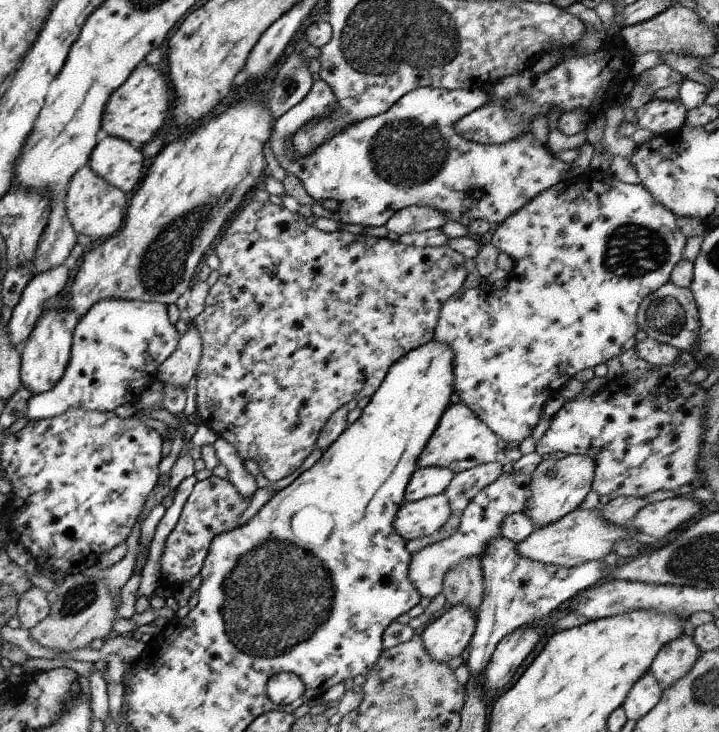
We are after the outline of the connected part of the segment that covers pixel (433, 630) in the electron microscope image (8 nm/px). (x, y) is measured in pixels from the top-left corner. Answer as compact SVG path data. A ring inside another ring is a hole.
M458 604L428 623L421 638L430 658L444 664L454 656L465 655L477 618L476 610Z

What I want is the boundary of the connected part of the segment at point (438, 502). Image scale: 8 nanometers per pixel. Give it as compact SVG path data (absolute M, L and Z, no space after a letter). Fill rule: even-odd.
M444 493L422 498L400 506L394 528L407 541L437 535L453 513Z

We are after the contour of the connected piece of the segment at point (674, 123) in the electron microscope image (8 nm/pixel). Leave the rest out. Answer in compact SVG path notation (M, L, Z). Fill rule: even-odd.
M654 97L646 106L635 110L637 128L644 128L654 132L654 135L663 135L675 131L686 122L687 108L677 100L658 100Z

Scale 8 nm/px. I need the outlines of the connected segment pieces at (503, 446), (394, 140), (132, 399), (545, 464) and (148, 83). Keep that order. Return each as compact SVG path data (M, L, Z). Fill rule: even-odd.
M451 402L428 440L426 448L420 454L417 468L446 467L456 475L484 463L513 464L522 457L518 446L519 444L506 442L496 436L466 404Z
M322 79L314 82L310 92L296 106L293 106L276 120L270 138L272 152L285 172L294 175L312 198L312 212L316 217L326 217L336 222L358 224L358 226L385 226L395 212L407 206L430 206L446 216L446 222L455 221L469 227L474 220L486 220L492 226L504 222L511 214L528 204L532 198L566 179L570 164L559 162L558 158L546 150L531 132L522 134L506 144L482 145L469 140L452 140L454 124L464 115L490 102L490 95L483 89L454 89L420 87L404 94L386 112L364 118L350 124L328 142L318 146L308 156L298 156L290 162L286 158L286 144L292 144L294 134L318 116L329 113L331 101L335 98L331 88ZM476 190L482 191L480 199L472 196Z
M115 298L96 302L75 327L70 360L62 378L52 390L31 396L27 419L47 419L69 408L112 412L126 403L138 403L142 392L157 381L160 362L156 356L160 352L164 352L164 358L170 356L178 348L180 337L168 318L168 305L161 302Z
M567 455L562 460L547 459L540 462L531 474L529 496L524 514L540 528L562 520L573 510L580 508L591 490L595 478L596 462L590 456Z
M140 63L128 77L108 98L104 114L102 114L102 130L110 136L121 138L126 142L138 142L144 145L156 136L156 132L164 126L170 114L172 87L166 74L158 68Z

